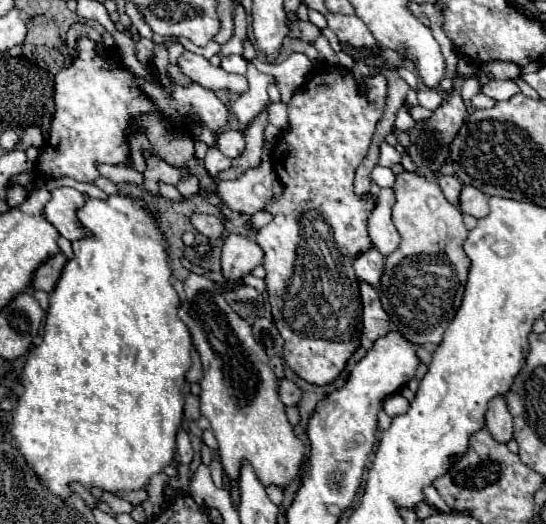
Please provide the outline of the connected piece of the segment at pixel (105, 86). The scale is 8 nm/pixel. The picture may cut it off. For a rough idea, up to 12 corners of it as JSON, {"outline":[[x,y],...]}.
{"outline":[[80,39],[54,81],[38,173],[92,183],[156,109],[142,79]]}

